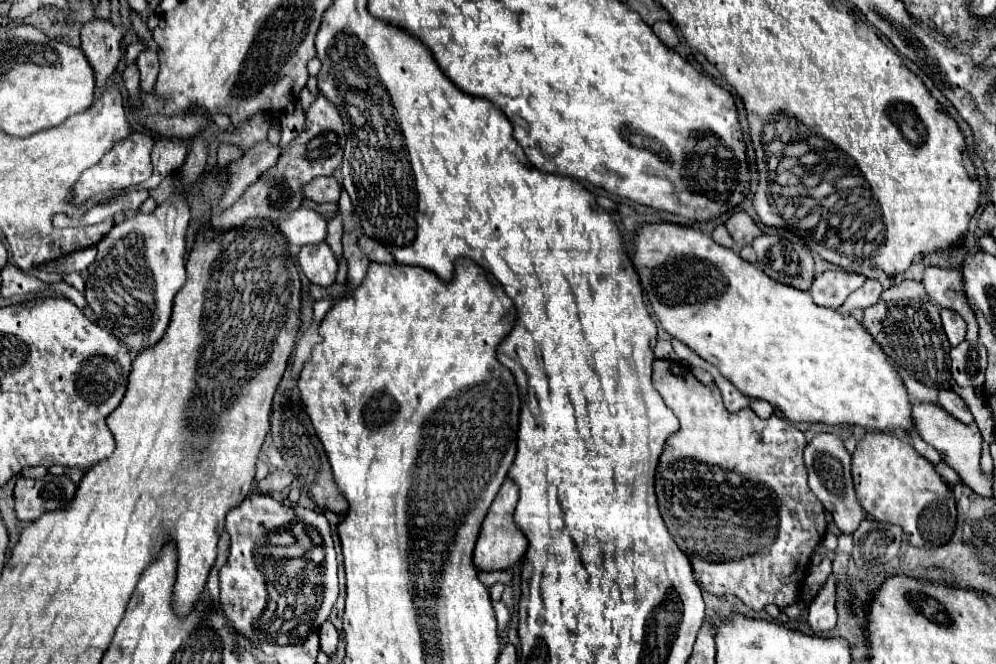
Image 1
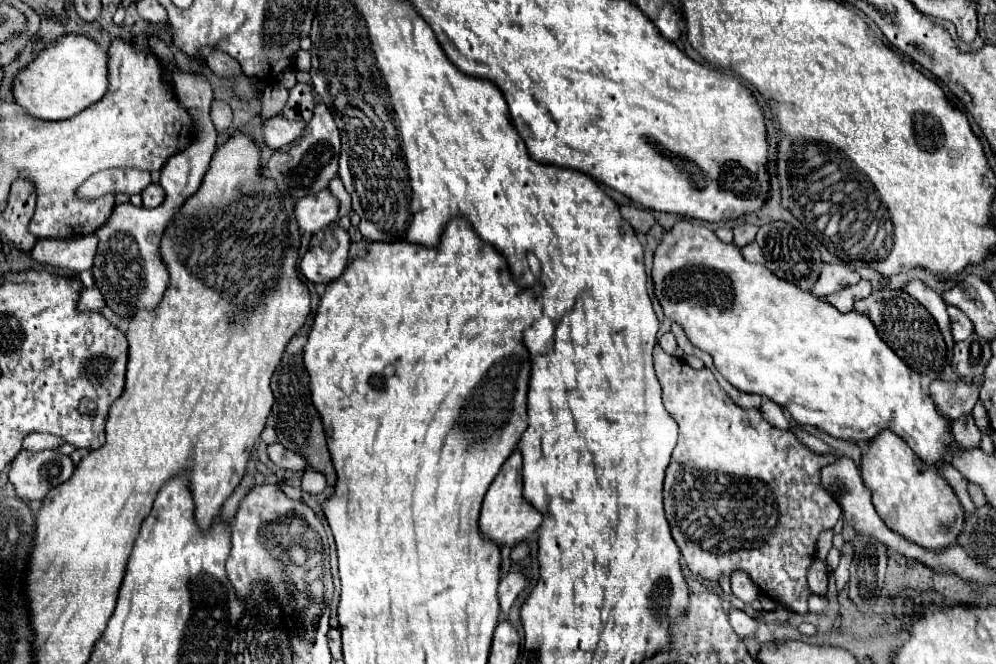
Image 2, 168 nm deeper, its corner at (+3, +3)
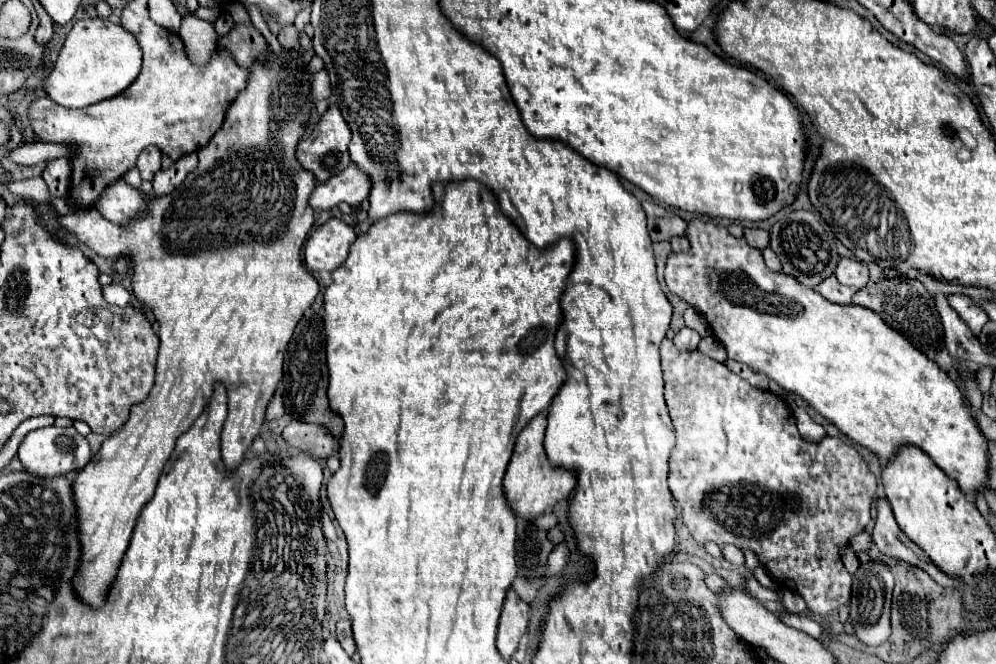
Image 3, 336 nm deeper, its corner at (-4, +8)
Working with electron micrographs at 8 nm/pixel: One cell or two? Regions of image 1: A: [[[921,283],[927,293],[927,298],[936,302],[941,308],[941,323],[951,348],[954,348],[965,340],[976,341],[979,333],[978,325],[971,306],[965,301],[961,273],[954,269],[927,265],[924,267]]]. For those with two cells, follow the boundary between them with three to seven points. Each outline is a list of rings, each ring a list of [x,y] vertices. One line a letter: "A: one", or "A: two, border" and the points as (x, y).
A: two, border (941, 308), (945, 307), (954, 310), (963, 319), (966, 323), (965, 339)

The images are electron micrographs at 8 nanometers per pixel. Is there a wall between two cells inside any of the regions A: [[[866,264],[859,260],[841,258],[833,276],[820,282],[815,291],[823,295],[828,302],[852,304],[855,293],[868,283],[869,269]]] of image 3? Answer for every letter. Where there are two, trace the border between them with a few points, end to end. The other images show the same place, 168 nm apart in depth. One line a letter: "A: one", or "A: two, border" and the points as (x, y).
A: two, border (833, 275), (842, 284), (856, 286), (859, 289)

